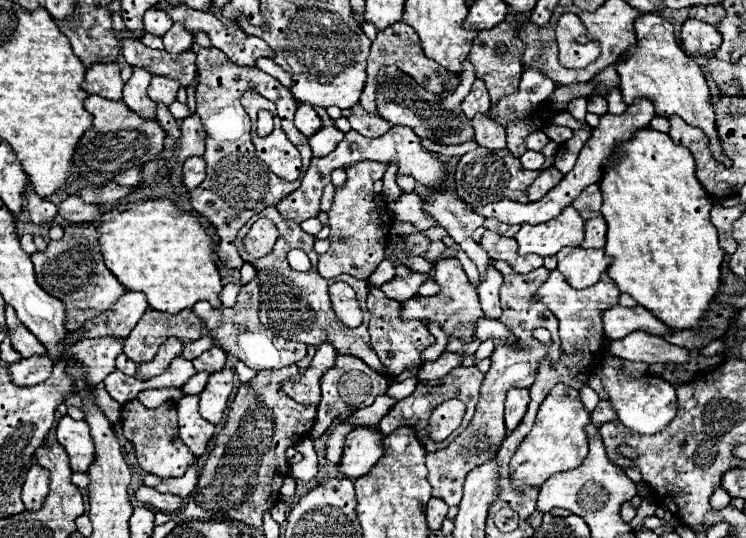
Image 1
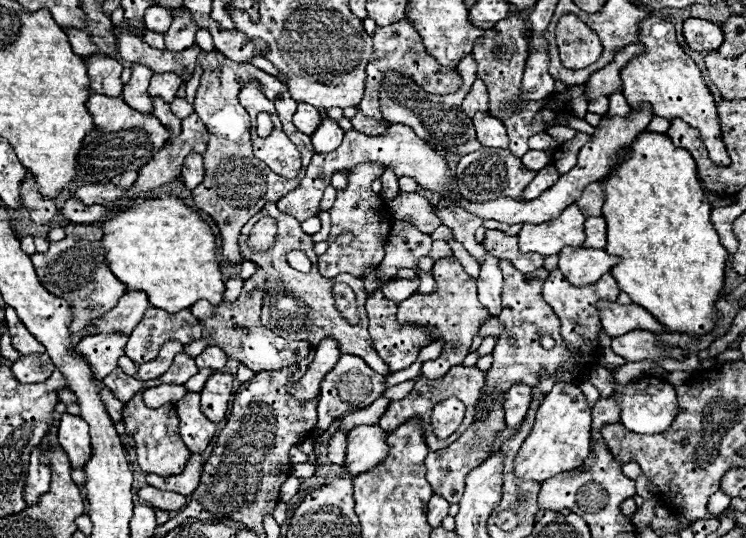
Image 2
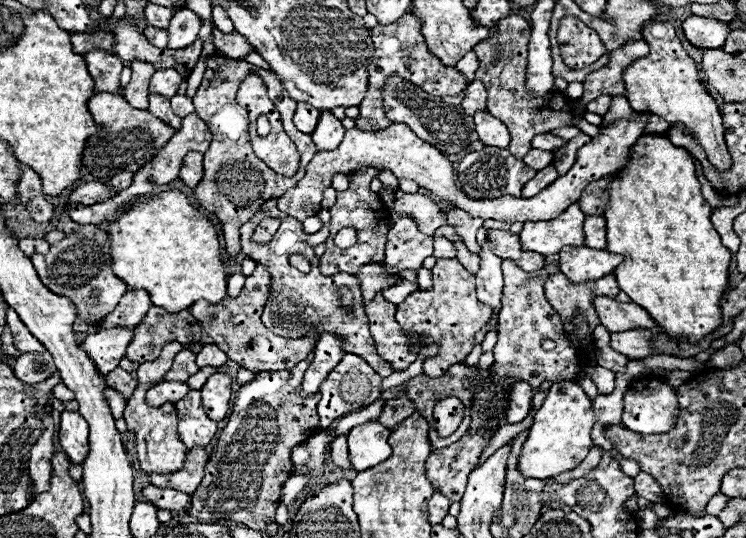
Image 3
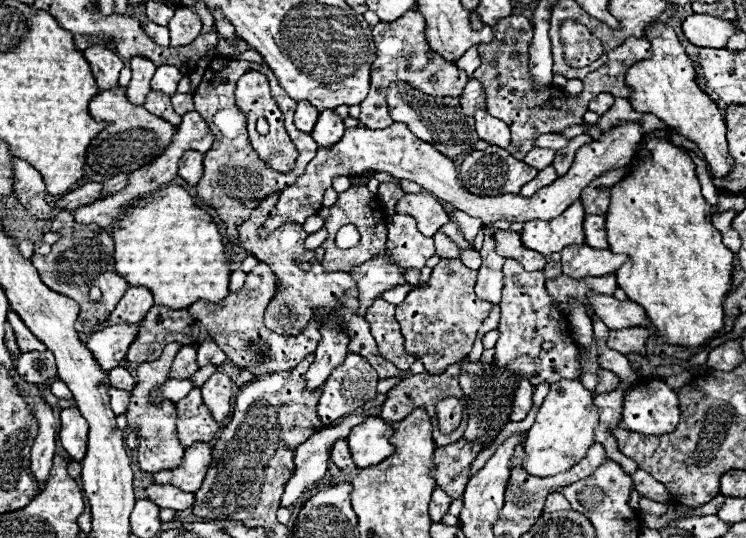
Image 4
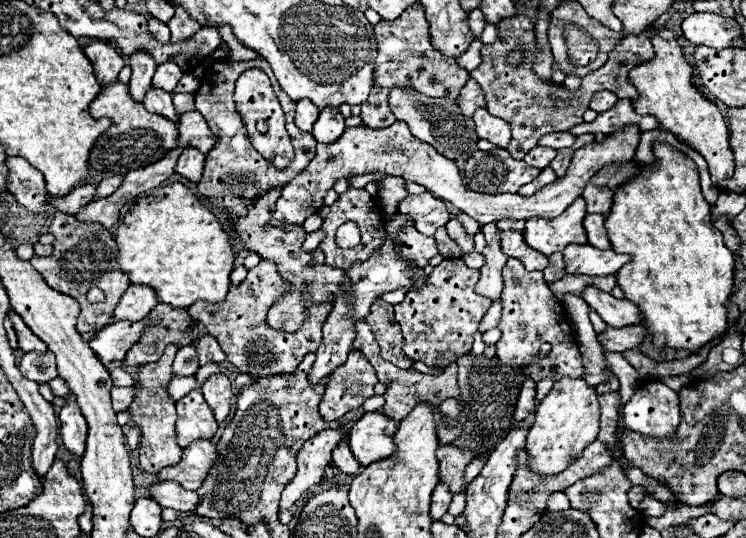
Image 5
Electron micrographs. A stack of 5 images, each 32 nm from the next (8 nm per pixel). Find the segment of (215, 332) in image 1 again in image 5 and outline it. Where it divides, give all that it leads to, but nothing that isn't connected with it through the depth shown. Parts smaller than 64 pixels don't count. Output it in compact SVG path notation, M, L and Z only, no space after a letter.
M262 260L256 268L248 272L246 280L238 288L230 288L226 300L218 304L200 300L192 304L188 312L192 318L204 324L210 336L218 340L220 348L226 352L228 362L232 362L240 372L248 372L252 378L294 372L296 366L304 360L304 356L310 352L316 352L316 348L320 346L322 324L326 322L326 316L330 314L332 308L328 304L322 304L322 306L306 304L308 318L306 318L306 324L298 332L294 334L276 332L266 326L266 312L268 312L268 306L274 304L274 300L278 300L288 290L290 290L290 284L286 284L278 276L276 266L268 260Z

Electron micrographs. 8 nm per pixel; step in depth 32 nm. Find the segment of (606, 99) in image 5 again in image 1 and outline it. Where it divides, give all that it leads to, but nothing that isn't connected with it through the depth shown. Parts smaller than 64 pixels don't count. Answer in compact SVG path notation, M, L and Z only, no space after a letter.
M602 96L588 98L588 112L590 112L590 114L598 114L598 116L606 114L606 112L608 112L608 104L606 104L606 100L604 100Z

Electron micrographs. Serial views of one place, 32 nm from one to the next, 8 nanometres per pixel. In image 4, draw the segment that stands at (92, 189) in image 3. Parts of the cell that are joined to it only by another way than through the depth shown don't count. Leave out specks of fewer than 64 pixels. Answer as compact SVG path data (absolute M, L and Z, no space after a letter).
M88 182L88 184L84 184L84 186L72 190L70 194L66 194L62 200L56 202L56 206L62 208L62 210L66 210L66 212L72 212L72 208L92 204L92 202L96 202L96 200L100 200L100 198L106 198L106 196L102 196L102 184L98 184L98 182Z

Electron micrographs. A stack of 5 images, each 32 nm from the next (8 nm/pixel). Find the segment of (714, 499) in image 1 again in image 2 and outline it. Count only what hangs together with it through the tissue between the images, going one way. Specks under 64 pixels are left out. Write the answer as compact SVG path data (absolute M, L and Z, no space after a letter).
M718 490L716 494L712 494L712 496L710 496L708 510L710 510L712 514L720 514L720 512L724 512L728 506L730 506L730 498L728 498L722 490Z

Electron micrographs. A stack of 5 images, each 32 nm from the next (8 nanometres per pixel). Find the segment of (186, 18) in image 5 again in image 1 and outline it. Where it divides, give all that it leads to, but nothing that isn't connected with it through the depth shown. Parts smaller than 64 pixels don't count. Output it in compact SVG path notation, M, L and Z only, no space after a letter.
M174 24L174 26L162 36L162 40L164 40L164 46L166 46L164 50L166 50L166 52L170 52L170 54L182 54L182 52L186 52L186 50L190 48L194 36L188 34L180 24Z

